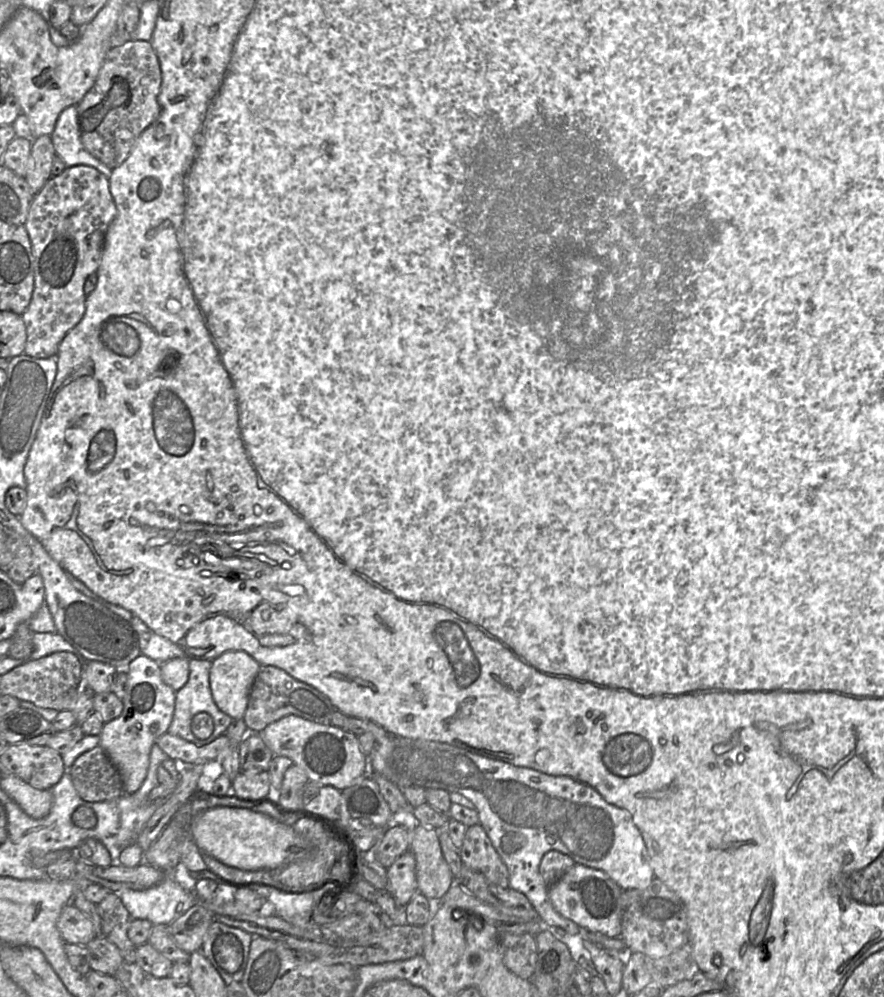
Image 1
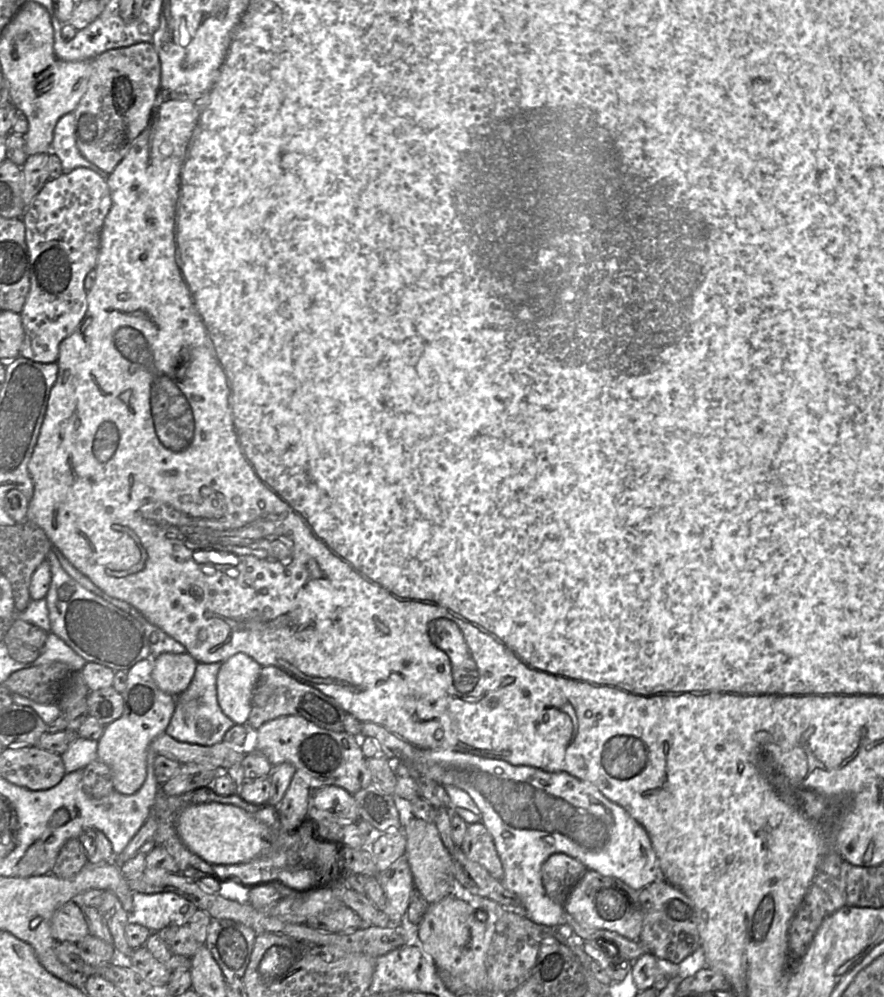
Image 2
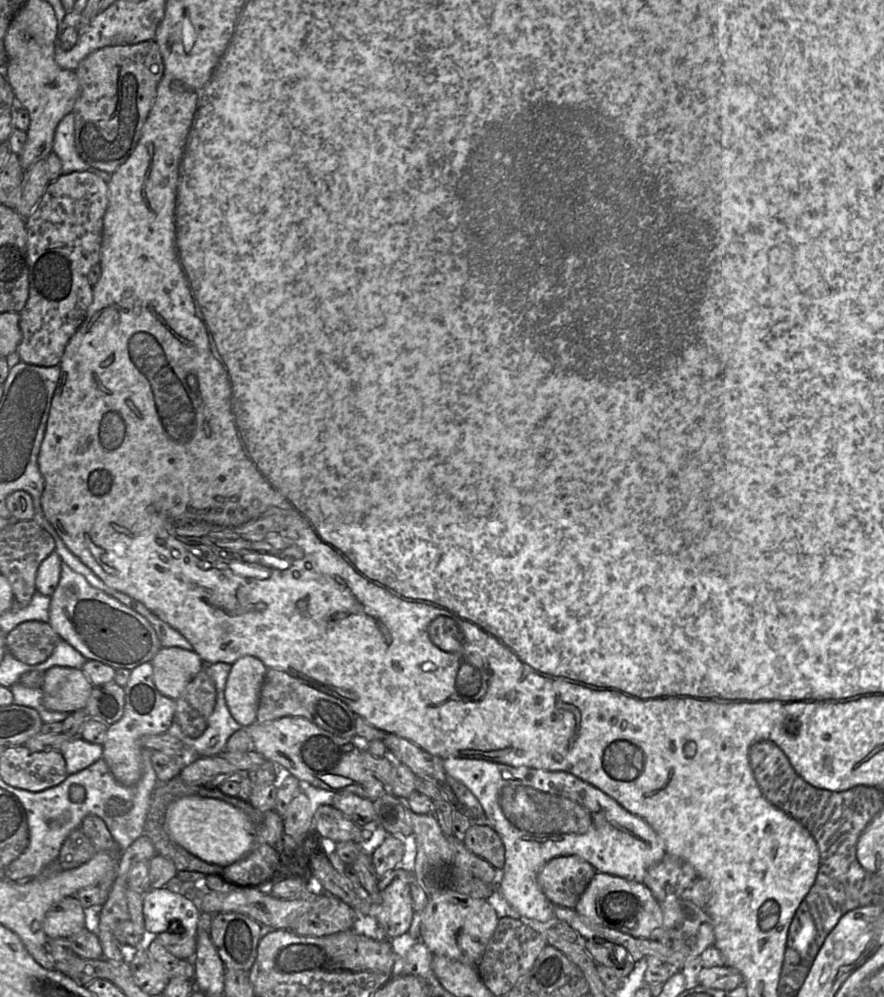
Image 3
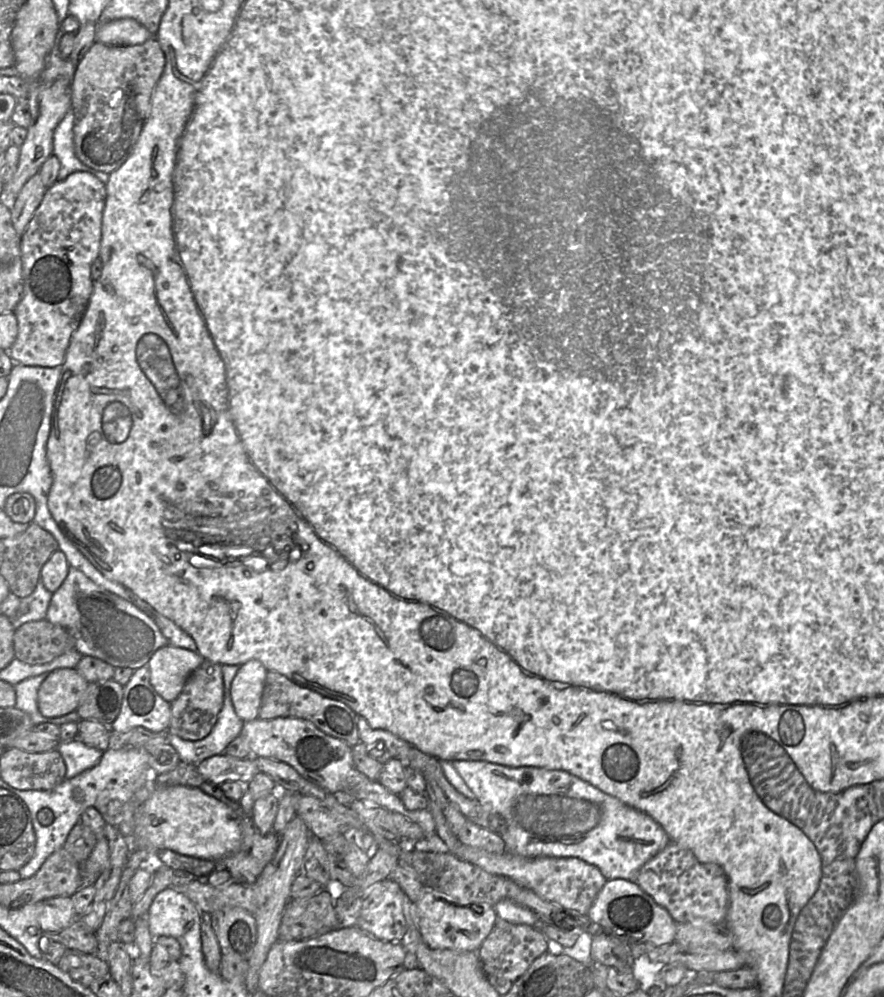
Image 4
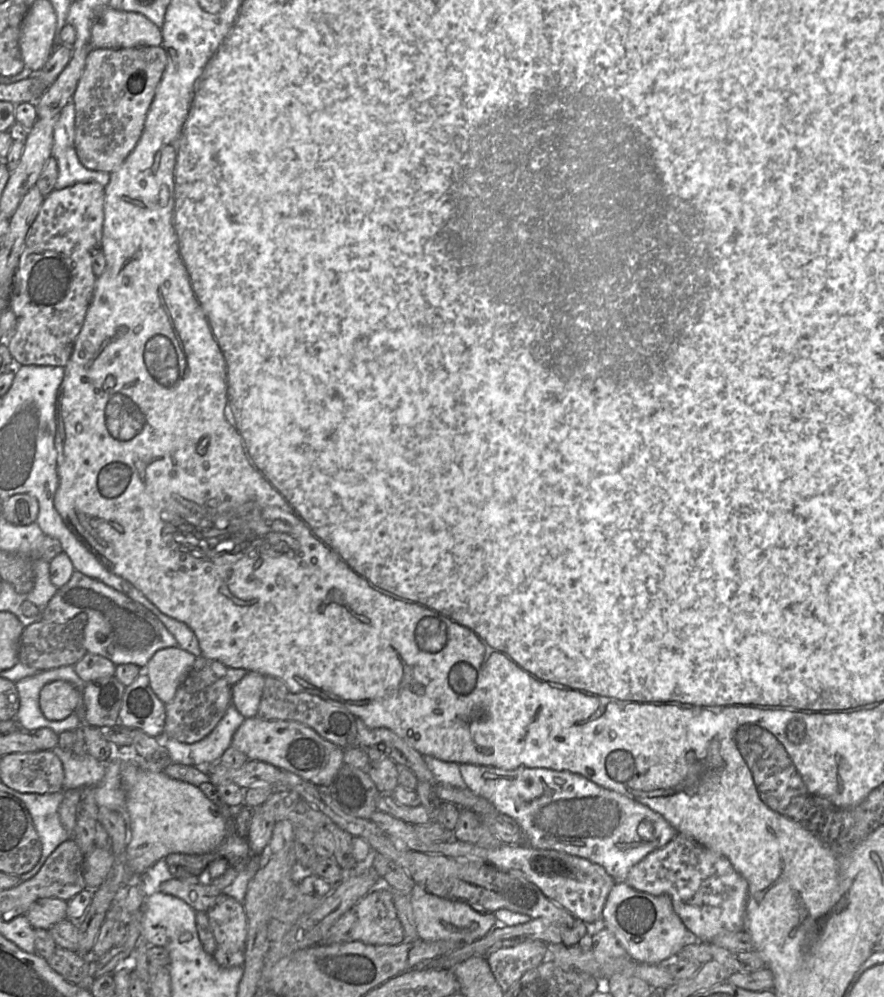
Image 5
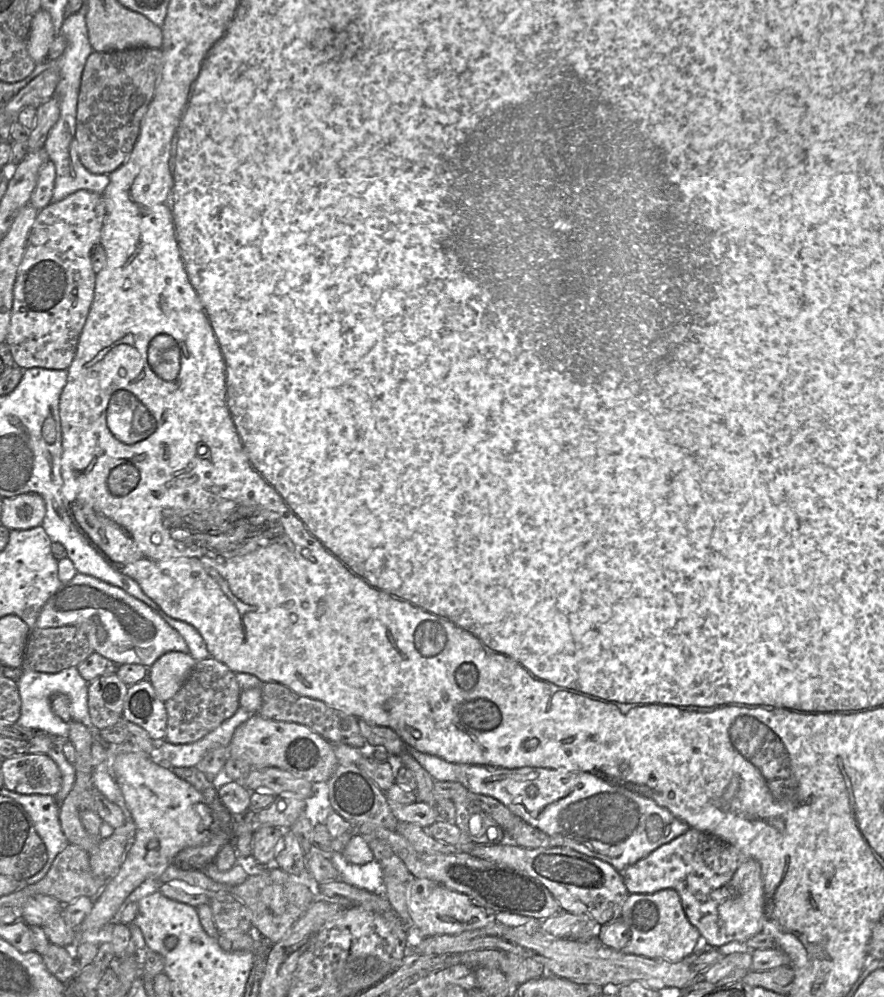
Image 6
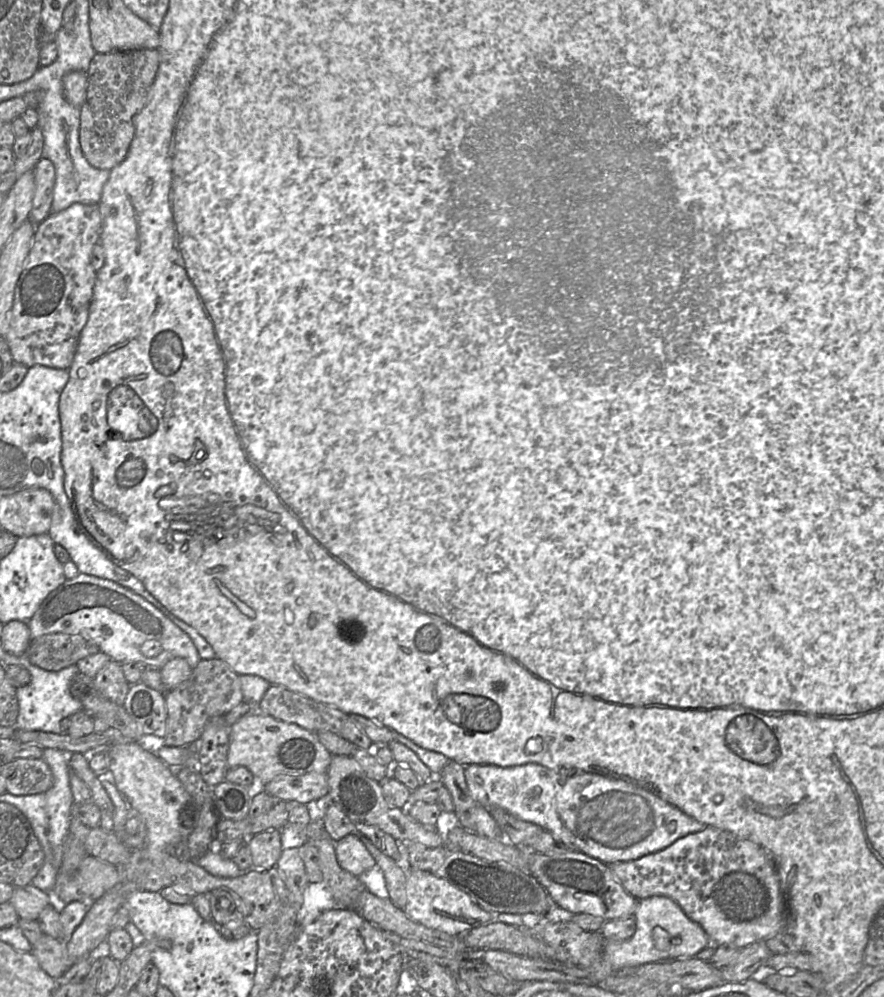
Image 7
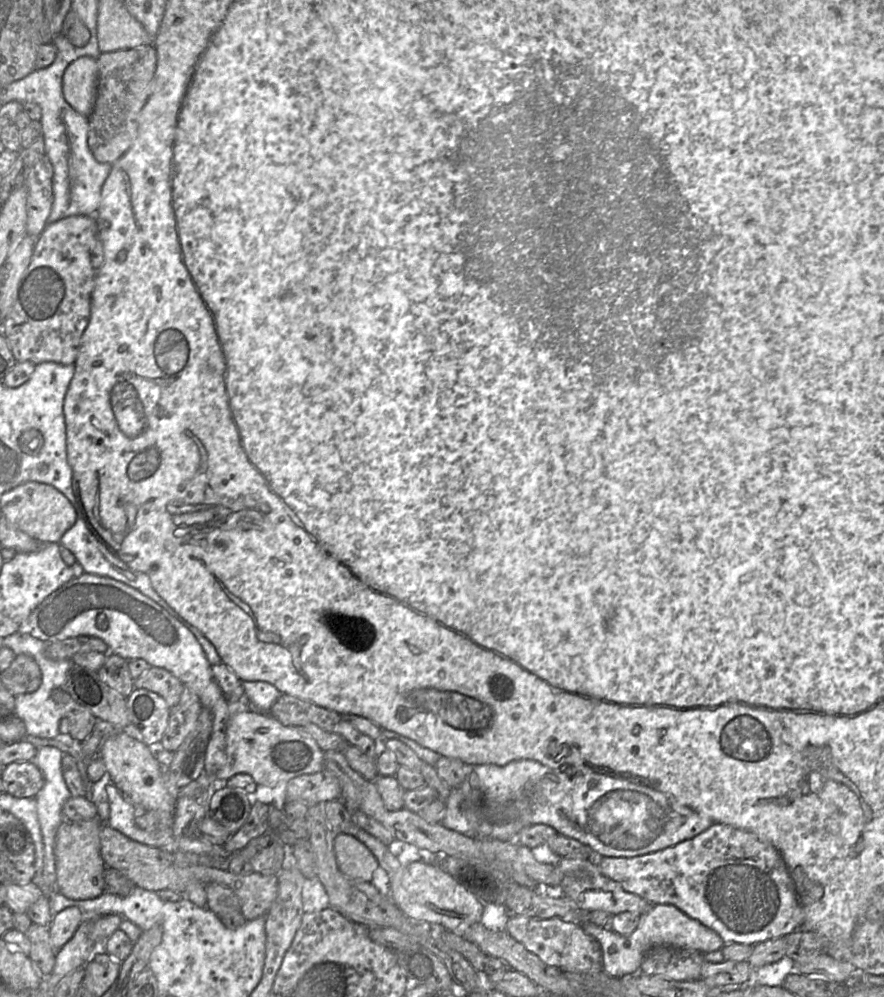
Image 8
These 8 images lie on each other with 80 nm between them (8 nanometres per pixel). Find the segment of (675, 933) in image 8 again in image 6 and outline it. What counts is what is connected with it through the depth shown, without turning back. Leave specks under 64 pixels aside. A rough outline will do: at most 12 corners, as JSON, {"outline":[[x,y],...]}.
{"outline":[[673,889],[629,893],[626,954],[679,962],[701,935]]}

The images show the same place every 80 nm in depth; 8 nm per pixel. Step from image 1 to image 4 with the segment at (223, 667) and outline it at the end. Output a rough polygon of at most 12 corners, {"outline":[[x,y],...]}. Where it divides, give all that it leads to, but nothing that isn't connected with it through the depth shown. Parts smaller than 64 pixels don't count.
{"outline":[[239,666],[230,688],[235,713],[258,718],[267,670]]}

